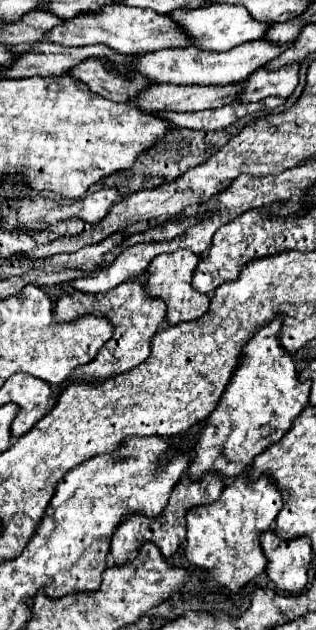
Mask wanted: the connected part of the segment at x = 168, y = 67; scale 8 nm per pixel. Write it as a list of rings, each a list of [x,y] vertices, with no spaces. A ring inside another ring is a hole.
[[[266,40],[240,44],[228,52],[200,52],[196,48],[166,48],[158,52],[132,56],[130,68],[142,72],[146,80],[154,80],[154,84],[238,84],[246,80],[254,70],[276,58],[282,50],[286,50],[286,46],[270,44]]]

